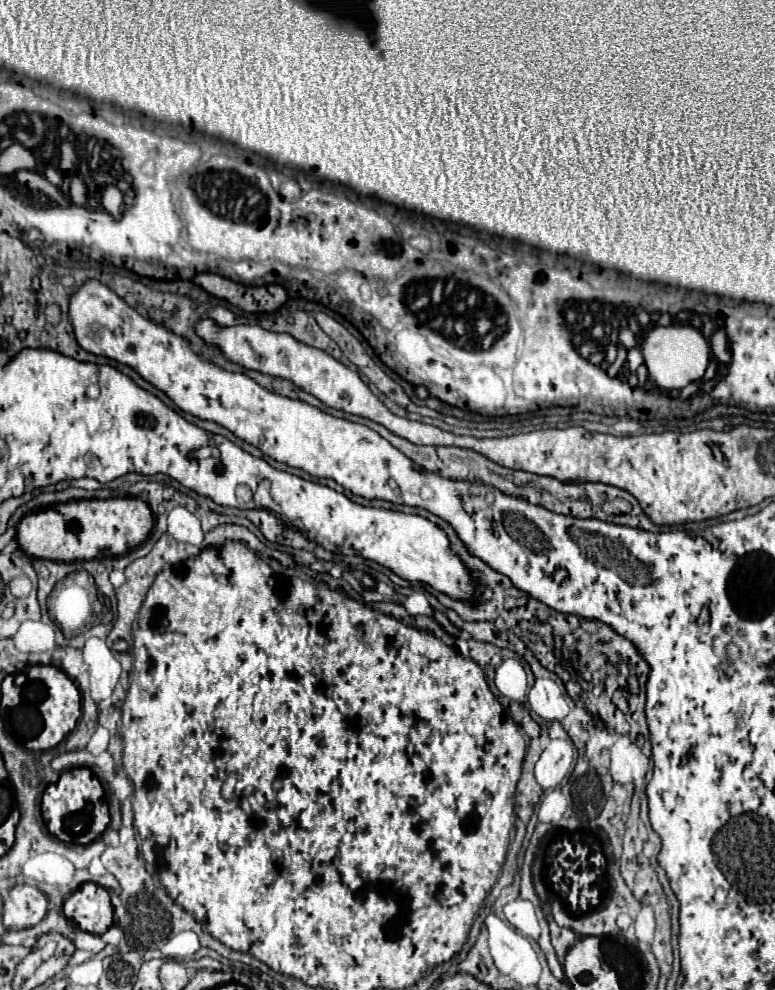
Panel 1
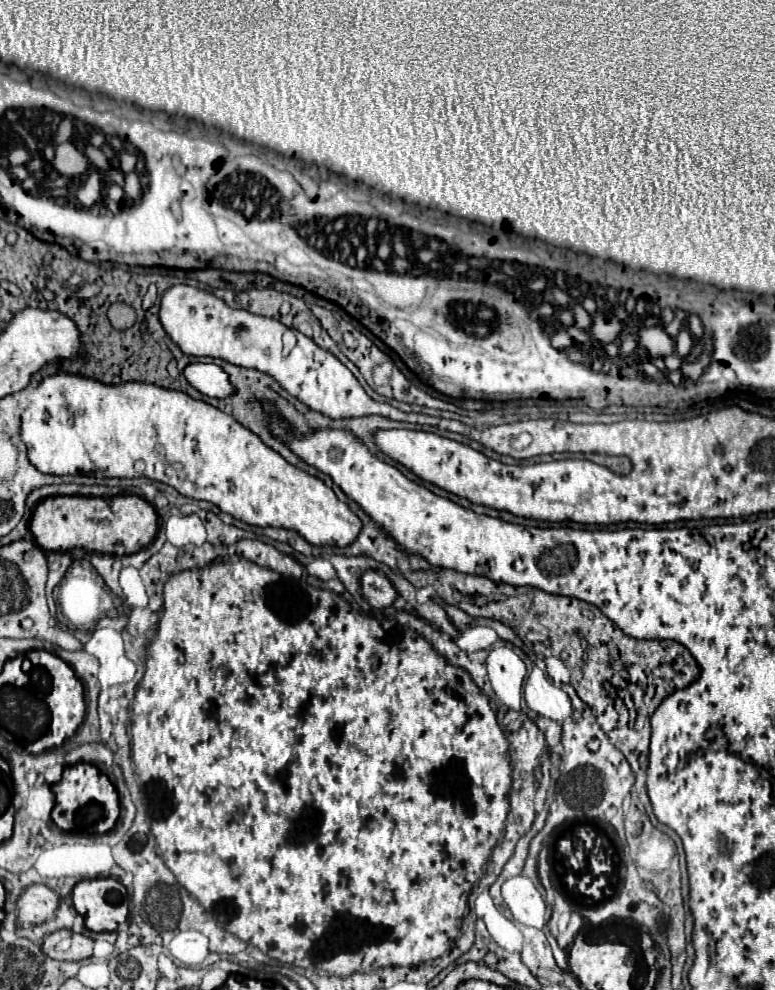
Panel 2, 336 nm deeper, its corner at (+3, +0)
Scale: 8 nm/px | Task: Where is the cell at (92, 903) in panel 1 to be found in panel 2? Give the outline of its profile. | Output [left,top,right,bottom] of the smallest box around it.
[73,878,129,932]

